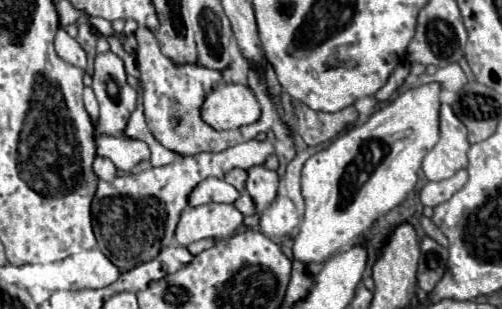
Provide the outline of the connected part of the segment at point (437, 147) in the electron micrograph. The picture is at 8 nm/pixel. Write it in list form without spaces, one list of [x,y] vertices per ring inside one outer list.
[[[441,89],[439,102],[439,136],[433,148],[423,157],[421,169],[427,182],[441,182],[451,178],[457,170],[468,166],[469,140],[465,124],[455,116],[451,104],[457,98],[448,97]]]

